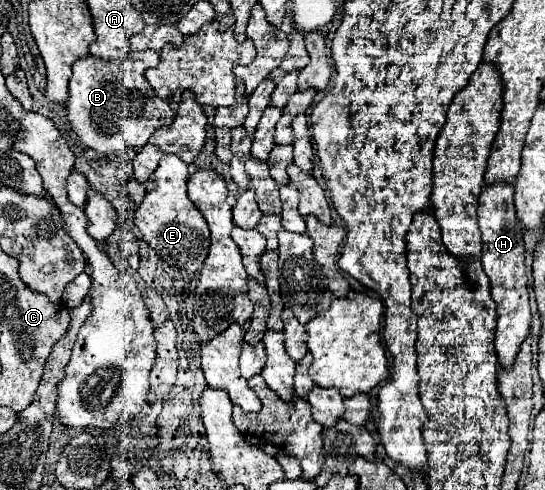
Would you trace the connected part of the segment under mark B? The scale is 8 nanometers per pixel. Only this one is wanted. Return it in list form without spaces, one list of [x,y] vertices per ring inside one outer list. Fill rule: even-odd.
[[[132,51],[130,59],[126,63],[106,63],[102,59],[96,57],[88,57],[88,59],[80,59],[72,65],[72,71],[76,75],[72,75],[70,79],[70,99],[66,105],[68,111],[68,121],[74,129],[74,133],[78,135],[78,139],[98,151],[98,153],[126,153],[132,149],[140,149],[146,145],[146,141],[150,139],[150,135],[154,133],[154,129],[162,127],[162,125],[170,125],[174,121],[174,111],[170,109],[170,105],[166,101],[162,101],[160,97],[156,97],[156,93],[152,91],[152,87],[148,85],[144,71],[150,67],[156,67],[160,61],[160,55],[154,51]]]

